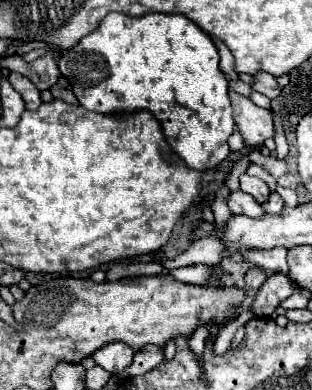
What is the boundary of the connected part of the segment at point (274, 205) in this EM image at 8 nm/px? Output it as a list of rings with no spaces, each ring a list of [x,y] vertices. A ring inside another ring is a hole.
[[[272,191],[270,197],[262,203],[262,207],[264,207],[266,213],[282,213],[282,209],[284,209],[284,201],[282,201],[282,197],[280,197],[276,191]]]

